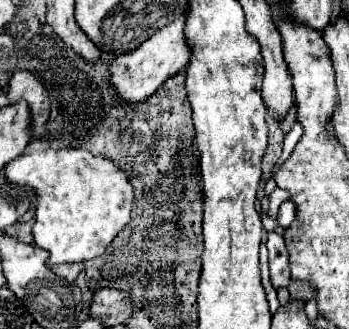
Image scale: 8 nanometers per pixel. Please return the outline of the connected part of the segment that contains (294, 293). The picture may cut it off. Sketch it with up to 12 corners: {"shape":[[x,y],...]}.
{"shape":[[290,280],[290,298],[308,302],[314,290],[308,282]]}

